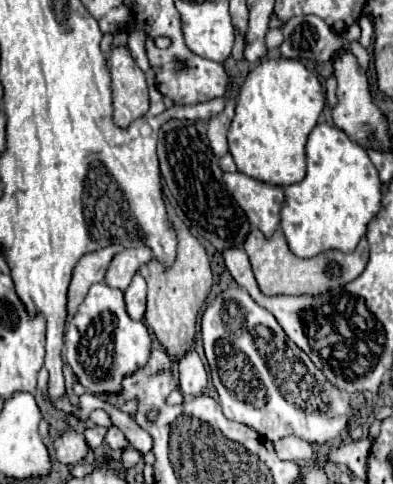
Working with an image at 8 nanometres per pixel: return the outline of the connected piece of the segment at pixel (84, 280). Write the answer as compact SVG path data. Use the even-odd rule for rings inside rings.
M107 246L107 248L101 248L95 254L85 254L77 262L77 266L73 270L71 284L69 284L69 296L67 296L67 322L77 312L77 308L83 302L87 290L93 284L97 284L97 282L103 282L103 274L107 270L107 262L111 262L111 258L119 250L123 250L123 248L121 246Z

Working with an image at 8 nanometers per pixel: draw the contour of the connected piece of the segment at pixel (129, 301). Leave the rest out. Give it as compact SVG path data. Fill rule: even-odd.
M135 274L129 288L125 290L127 312L133 320L143 320L143 316L145 316L145 292L147 292L147 286L145 286L143 276Z

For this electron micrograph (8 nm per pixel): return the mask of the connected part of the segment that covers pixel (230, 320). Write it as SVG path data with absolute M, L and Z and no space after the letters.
M227 288L217 294L217 298L205 308L201 316L201 334L205 356L211 366L211 378L215 390L219 392L223 414L229 420L251 426L271 442L295 434L305 438L309 444L323 444L329 438L337 438L337 434L347 428L347 422L353 416L349 402L339 398L339 390L335 390L335 386L331 386L323 374L315 370L311 358L307 358L307 354L285 336L275 316L261 308L247 290Z

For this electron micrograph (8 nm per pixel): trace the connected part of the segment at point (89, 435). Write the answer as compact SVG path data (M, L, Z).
M105 427L85 428L84 430L85 439L91 449L103 444L106 433Z

